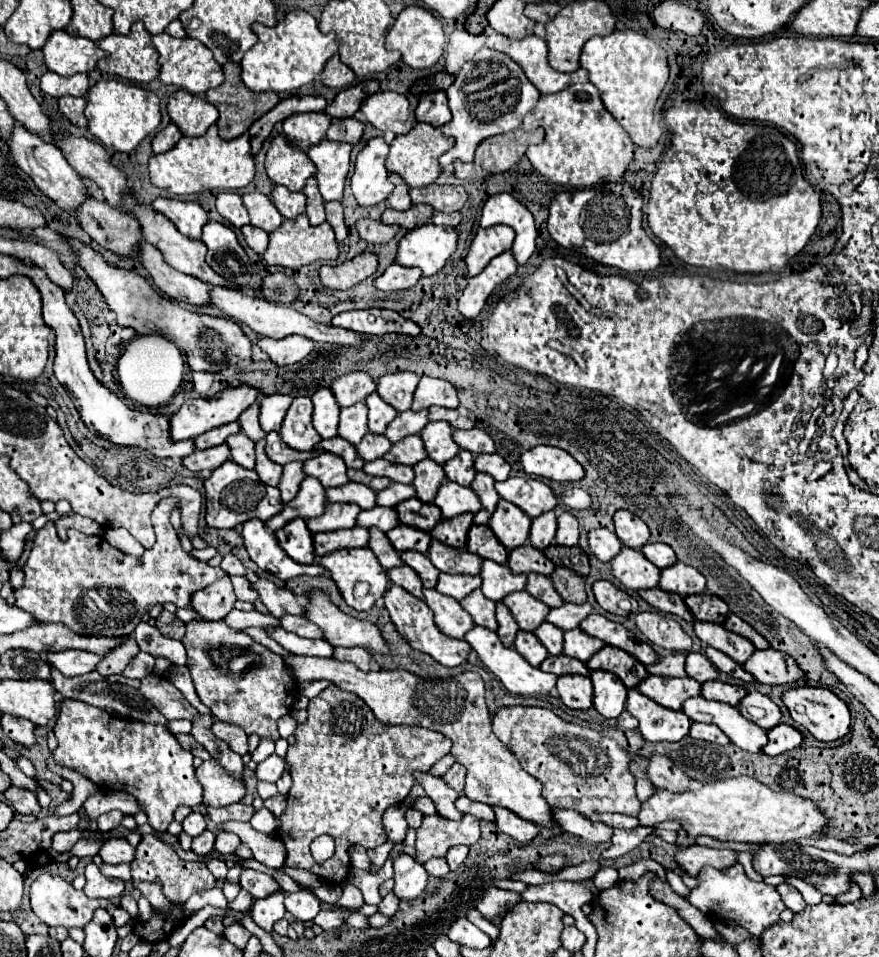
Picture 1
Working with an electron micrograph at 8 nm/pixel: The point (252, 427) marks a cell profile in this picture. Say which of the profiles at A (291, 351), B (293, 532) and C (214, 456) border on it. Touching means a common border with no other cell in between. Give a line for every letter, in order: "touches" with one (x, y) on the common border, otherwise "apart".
A: apart
B: apart
C: apart

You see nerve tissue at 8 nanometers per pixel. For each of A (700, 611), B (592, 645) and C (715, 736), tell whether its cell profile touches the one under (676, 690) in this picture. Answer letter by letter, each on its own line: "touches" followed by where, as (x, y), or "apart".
A: apart
B: apart
C: apart

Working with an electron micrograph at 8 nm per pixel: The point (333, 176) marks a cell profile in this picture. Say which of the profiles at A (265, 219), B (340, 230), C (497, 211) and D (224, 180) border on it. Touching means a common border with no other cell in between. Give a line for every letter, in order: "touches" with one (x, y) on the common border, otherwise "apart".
A: apart
B: touches (333, 200)
C: apart
D: apart

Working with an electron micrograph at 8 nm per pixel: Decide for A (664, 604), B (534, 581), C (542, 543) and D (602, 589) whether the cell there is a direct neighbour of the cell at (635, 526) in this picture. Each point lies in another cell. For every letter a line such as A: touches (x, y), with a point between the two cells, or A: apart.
A: apart
B: apart
C: apart
D: apart

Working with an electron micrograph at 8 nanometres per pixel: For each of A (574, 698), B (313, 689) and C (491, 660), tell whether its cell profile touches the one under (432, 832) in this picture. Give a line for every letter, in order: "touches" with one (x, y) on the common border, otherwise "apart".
A: apart
B: apart
C: apart

